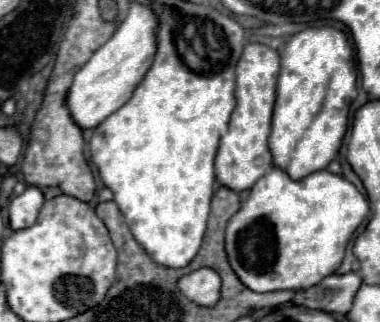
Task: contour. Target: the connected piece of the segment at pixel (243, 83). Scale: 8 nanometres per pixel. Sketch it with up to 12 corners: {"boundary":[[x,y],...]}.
{"boundary":[[246,44],[216,178],[242,192],[272,168],[280,56]]}

